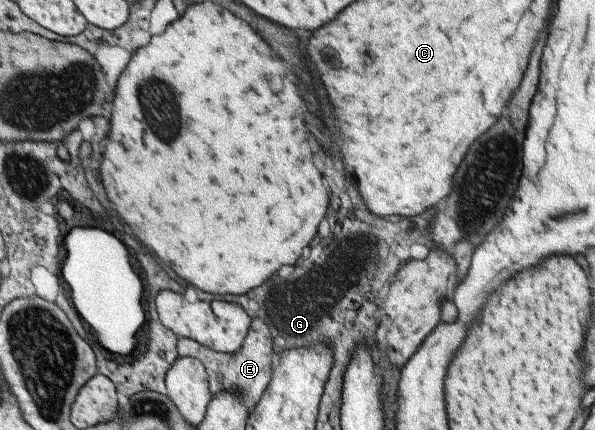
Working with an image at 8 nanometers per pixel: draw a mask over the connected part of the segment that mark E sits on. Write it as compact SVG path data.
M253 318L244 345L235 352L220 353L186 337L178 337L175 348L179 357L200 359L200 363L205 367L208 376L208 387L212 396L221 390L230 391L233 389L234 393L239 393L247 406L252 408L256 405L259 397L263 396L264 390L272 380L272 363L275 349L272 346L271 329L258 318Z

